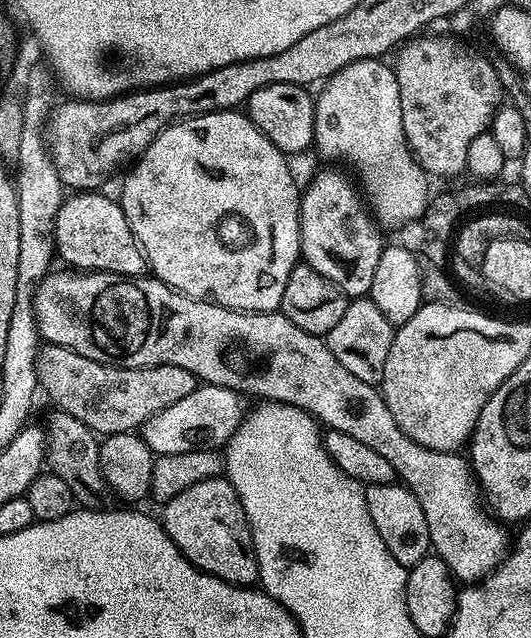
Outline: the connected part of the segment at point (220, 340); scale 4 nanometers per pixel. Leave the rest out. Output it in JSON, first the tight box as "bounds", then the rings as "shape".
{"bounds":[34,270,512,585],"shape":[[[55,270],[53,273],[43,276],[38,286],[34,288],[34,321],[38,326],[39,336],[46,343],[70,347],[76,353],[80,353],[80,357],[88,357],[92,361],[105,360],[105,362],[114,364],[115,367],[158,367],[162,363],[176,365],[180,369],[188,369],[188,373],[195,375],[203,384],[220,385],[239,393],[247,391],[250,395],[259,395],[257,398],[262,401],[287,403],[293,407],[299,407],[300,410],[307,411],[309,415],[313,415],[323,428],[339,431],[340,433],[348,433],[348,437],[352,437],[356,441],[364,441],[364,445],[368,445],[371,449],[376,449],[376,453],[380,453],[380,457],[384,457],[384,461],[388,461],[388,465],[392,465],[394,474],[400,480],[402,486],[414,494],[416,501],[420,501],[420,509],[424,509],[424,518],[428,521],[428,537],[430,538],[433,554],[445,561],[446,568],[450,570],[455,580],[461,581],[466,585],[473,585],[493,574],[501,566],[502,560],[506,558],[511,550],[512,535],[510,537],[509,533],[501,527],[503,524],[489,510],[486,512],[482,508],[484,495],[480,490],[480,484],[474,474],[473,467],[470,465],[469,458],[465,454],[453,451],[429,451],[427,447],[412,441],[396,425],[396,421],[384,401],[381,390],[375,384],[368,381],[360,381],[360,377],[348,373],[348,369],[344,369],[344,365],[340,365],[340,361],[336,361],[336,357],[332,357],[332,349],[328,349],[323,336],[304,333],[304,329],[300,329],[300,325],[292,325],[292,321],[288,321],[288,317],[278,311],[234,311],[231,307],[221,307],[219,303],[211,303],[205,299],[193,299],[187,295],[181,295],[174,288],[166,286],[166,284],[153,277],[131,277],[128,275],[117,275],[111,271],[62,270],[66,271],[56,272],[57,270]]]}

